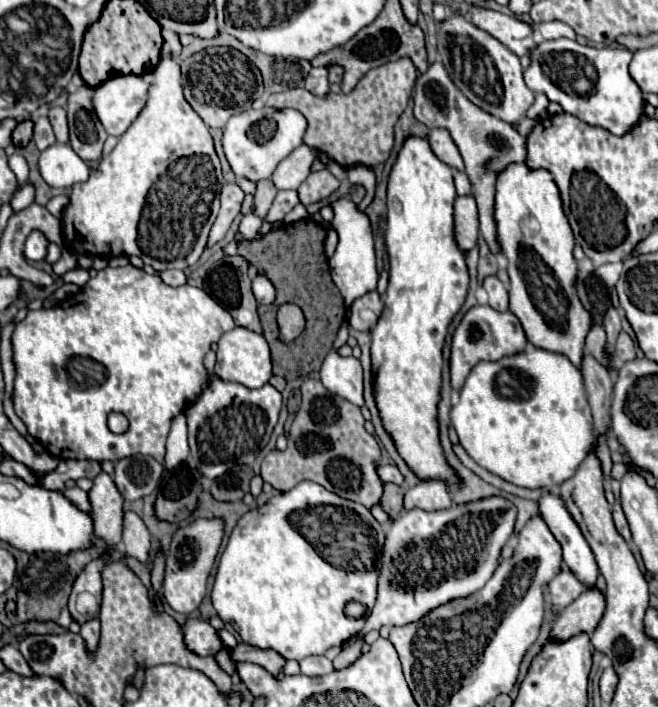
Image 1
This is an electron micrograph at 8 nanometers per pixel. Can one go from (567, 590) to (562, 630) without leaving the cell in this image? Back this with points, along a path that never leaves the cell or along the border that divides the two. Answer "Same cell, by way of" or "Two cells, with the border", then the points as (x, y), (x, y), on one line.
Two cells, with the border (554, 617), (559, 615), (571, 602), (579, 598), (586, 589)

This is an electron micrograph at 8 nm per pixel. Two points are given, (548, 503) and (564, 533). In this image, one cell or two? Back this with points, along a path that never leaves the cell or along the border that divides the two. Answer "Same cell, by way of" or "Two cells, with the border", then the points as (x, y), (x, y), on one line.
Same cell, by way of (562, 518)

